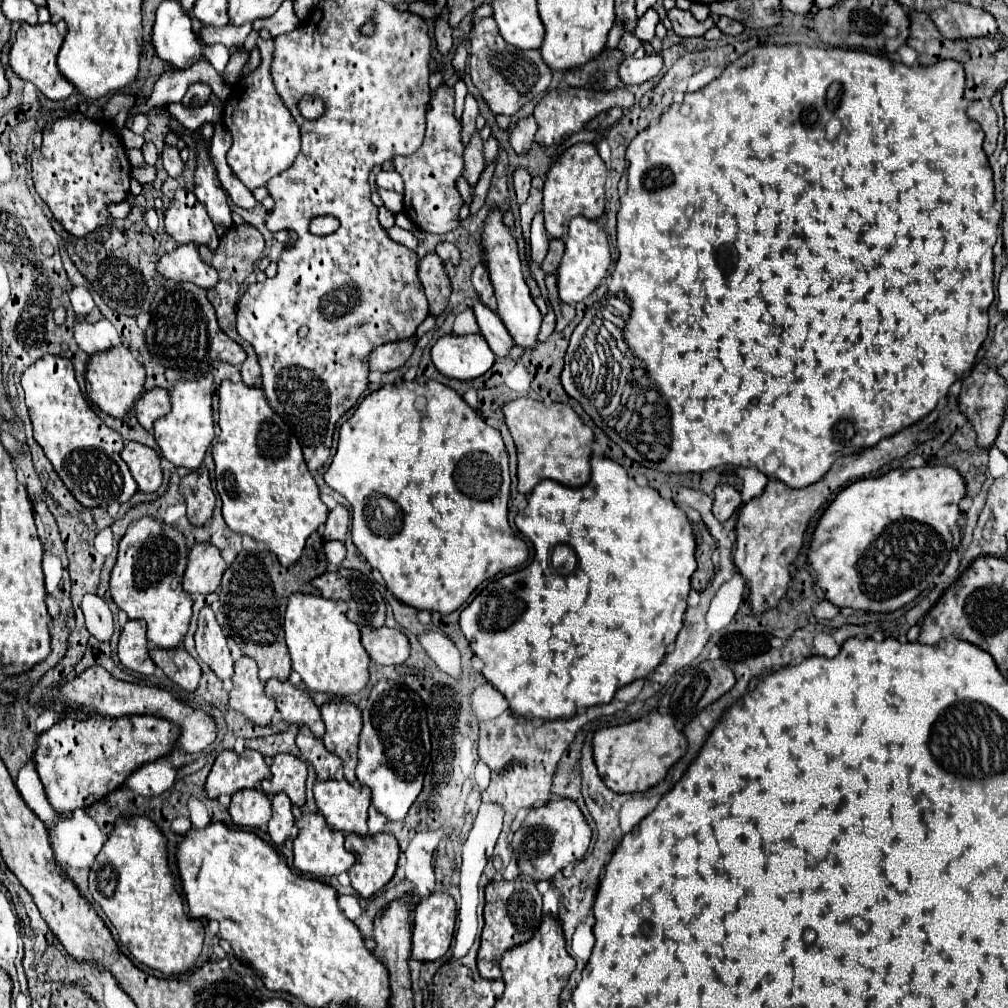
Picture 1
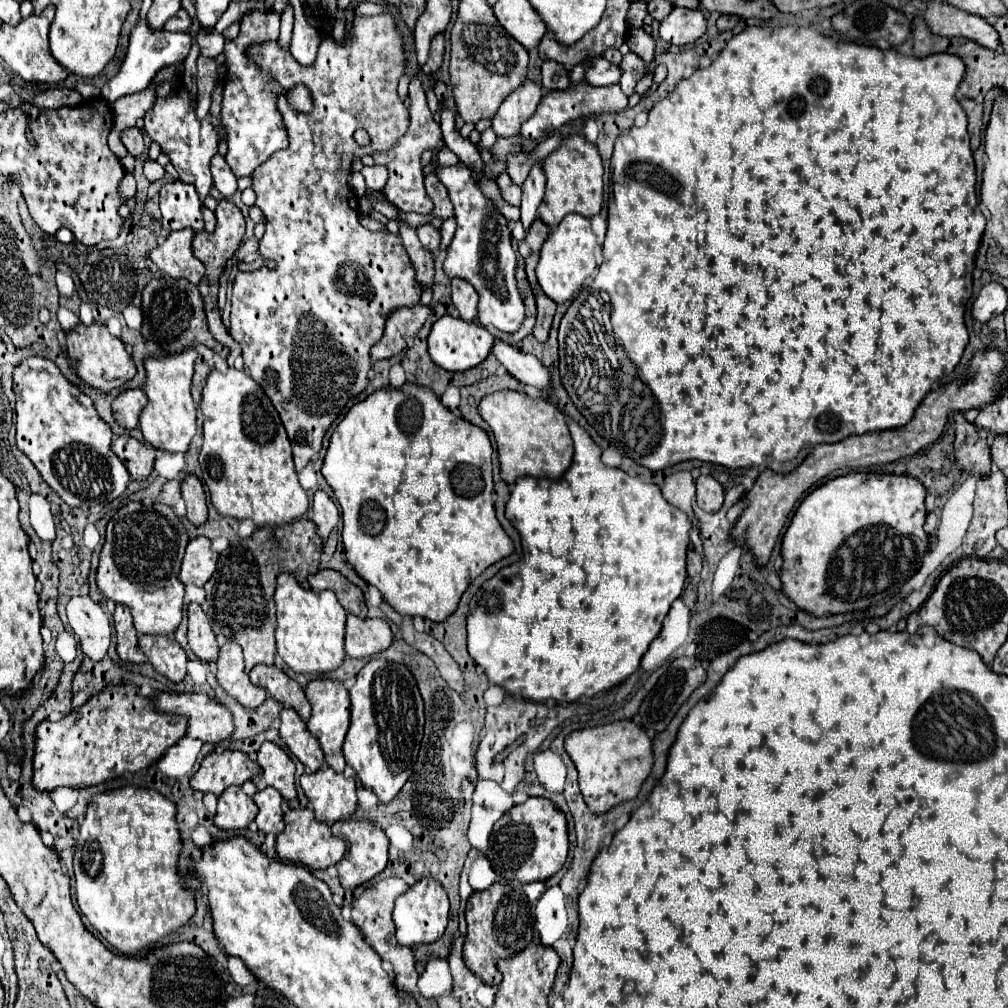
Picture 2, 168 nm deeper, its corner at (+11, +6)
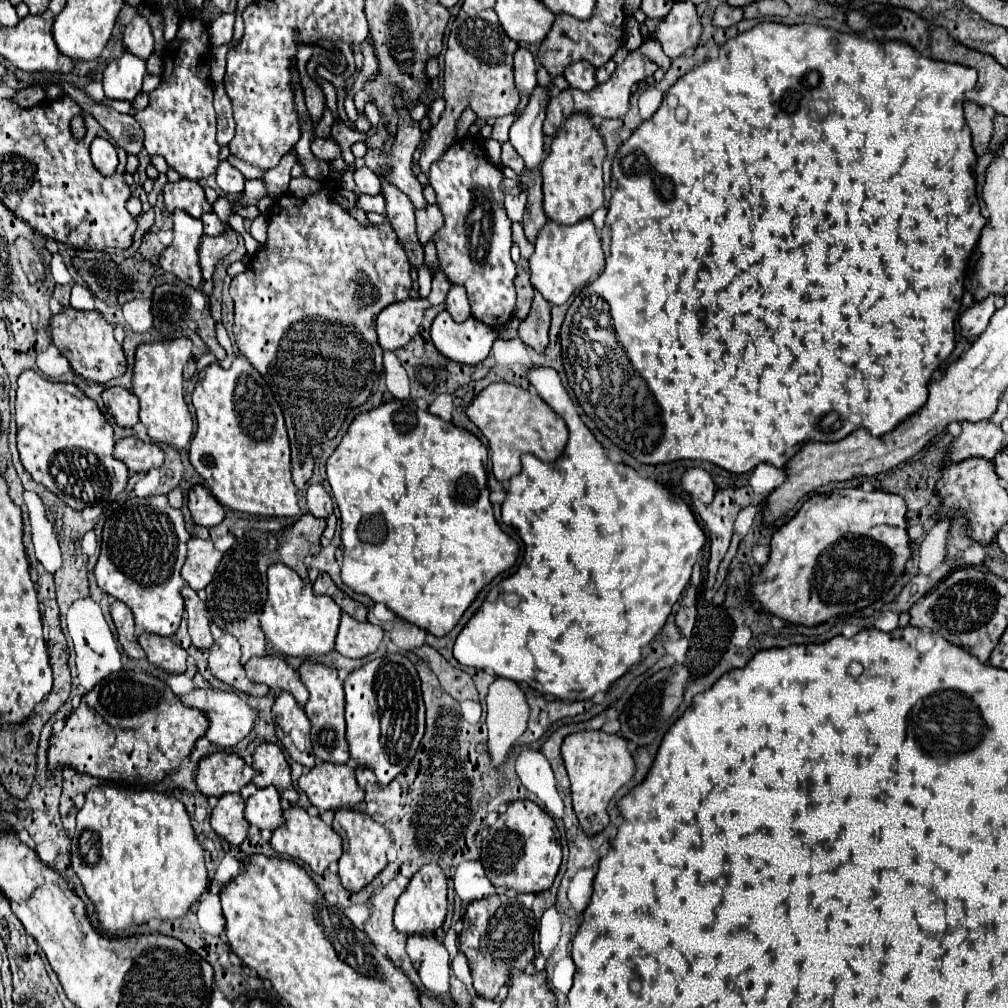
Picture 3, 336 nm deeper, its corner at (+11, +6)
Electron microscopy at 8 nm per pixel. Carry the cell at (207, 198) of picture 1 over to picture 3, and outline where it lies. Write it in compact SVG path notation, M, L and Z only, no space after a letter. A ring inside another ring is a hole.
M202 12L186 18L176 38L164 50L164 72L160 86L150 92L150 102L134 118L144 130L144 148L150 156L162 156L182 178L204 180L214 174L220 162L220 144L216 142L216 112L212 106L210 82L212 46Z

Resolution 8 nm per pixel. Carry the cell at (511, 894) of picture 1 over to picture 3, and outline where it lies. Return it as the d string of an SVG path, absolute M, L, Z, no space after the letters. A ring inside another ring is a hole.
M498 894L468 904L464 914L464 930L460 934L460 950L466 954L470 972L474 978L474 988L482 998L494 998L508 982L508 972L512 968L524 970L528 962L534 960L534 936L536 920L532 910L522 910L514 904L502 904Z

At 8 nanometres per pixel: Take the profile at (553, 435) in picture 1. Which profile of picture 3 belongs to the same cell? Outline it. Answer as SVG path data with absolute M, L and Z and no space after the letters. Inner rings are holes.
M506 382L490 384L484 388L468 406L468 418L482 430L492 452L492 472L496 480L504 482L522 470L522 456L534 454L542 462L554 464L568 442L566 422L542 402L542 398L532 390L522 390Z

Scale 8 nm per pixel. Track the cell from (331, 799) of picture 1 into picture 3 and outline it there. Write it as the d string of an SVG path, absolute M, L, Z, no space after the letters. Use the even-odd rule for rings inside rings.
M322 762L302 774L298 786L320 812L354 808L364 800L364 790L360 790L354 770L346 764L338 766Z

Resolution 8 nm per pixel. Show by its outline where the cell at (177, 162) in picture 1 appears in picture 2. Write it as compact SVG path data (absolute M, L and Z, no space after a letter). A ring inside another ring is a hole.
M146 160L144 162L144 176L148 178L148 182L156 182L156 180L160 180L164 176L164 168L158 162Z

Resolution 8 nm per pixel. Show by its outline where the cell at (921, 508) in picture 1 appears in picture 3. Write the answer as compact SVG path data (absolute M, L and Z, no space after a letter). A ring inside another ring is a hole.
M844 488L832 494L814 494L812 498L808 498L802 508L798 510L798 514L784 524L782 528L778 528L772 536L772 544L770 544L770 560L766 562L766 566L760 570L758 576L752 578L752 592L750 596L760 600L760 604L764 606L764 610L772 612L774 616L786 618L794 624L804 624L804 626L816 626L826 622L832 616L840 616L840 614L848 614L848 612L856 612L862 610L870 604L874 604L876 600L880 600L898 580L898 576L904 574L906 562L912 558L912 546L910 546L910 536L908 536L908 526L906 526L906 502L902 496L892 494L892 492L884 492L884 490L862 490L862 488Z

